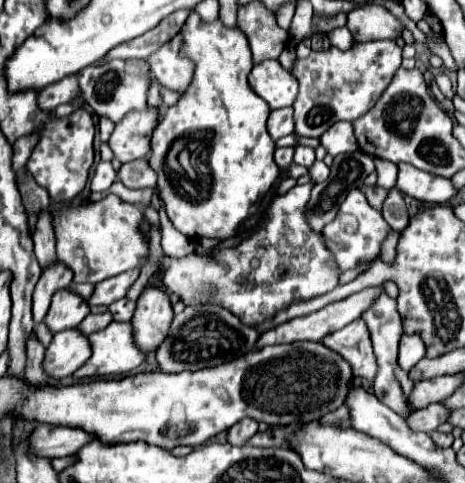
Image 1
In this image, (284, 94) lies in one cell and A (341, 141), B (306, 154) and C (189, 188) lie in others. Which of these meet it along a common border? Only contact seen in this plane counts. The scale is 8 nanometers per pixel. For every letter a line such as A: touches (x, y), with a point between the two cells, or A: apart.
A: apart
B: apart
C: touches (256, 92)

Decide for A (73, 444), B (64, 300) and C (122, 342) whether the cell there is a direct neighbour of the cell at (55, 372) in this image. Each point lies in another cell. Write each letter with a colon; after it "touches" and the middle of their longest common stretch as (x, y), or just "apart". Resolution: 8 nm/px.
A: apart
B: touches (65, 330)
C: touches (88, 357)

